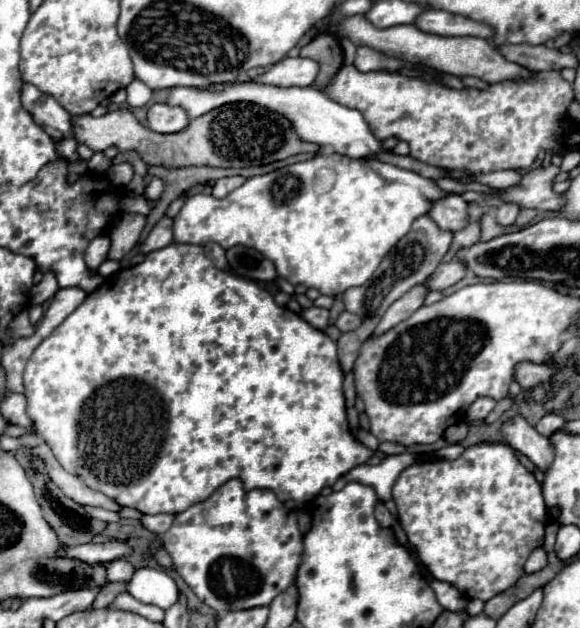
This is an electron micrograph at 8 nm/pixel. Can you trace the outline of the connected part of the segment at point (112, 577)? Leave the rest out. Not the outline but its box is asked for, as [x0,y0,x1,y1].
[107,560,135,582]

